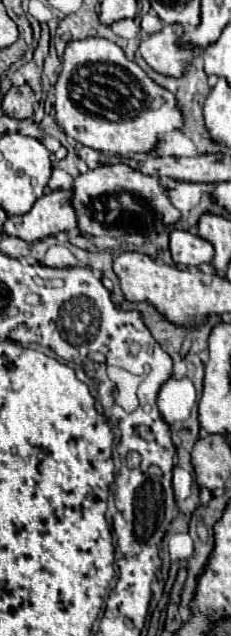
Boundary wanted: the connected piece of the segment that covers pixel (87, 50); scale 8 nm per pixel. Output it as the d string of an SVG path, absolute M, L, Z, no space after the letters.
M102 37L70 41L62 55L54 113L60 129L74 141L120 157L146 153L160 133L182 127L182 113L170 91L156 85L124 51Z

